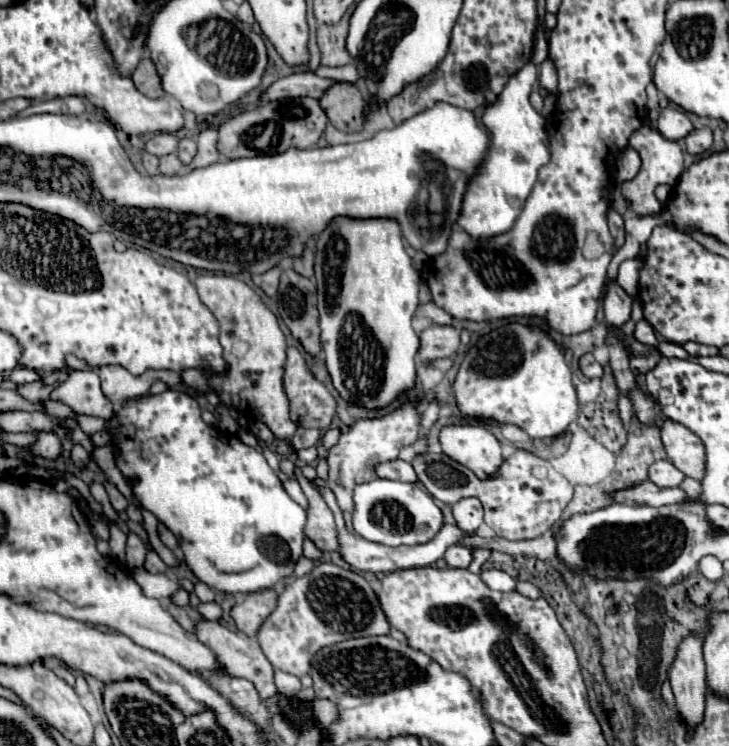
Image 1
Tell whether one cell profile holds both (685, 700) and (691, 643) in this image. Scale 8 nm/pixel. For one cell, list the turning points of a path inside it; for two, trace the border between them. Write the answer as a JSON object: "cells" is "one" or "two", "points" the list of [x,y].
{"cells":"one","points":[[688,696]]}

